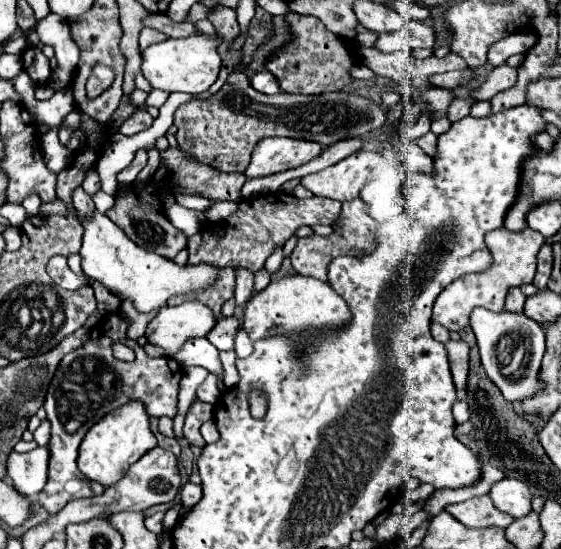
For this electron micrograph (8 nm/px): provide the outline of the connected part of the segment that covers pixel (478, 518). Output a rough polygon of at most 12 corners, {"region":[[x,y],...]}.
{"region":[[490,496],[446,508],[468,528],[508,528],[514,518],[494,508]]}

